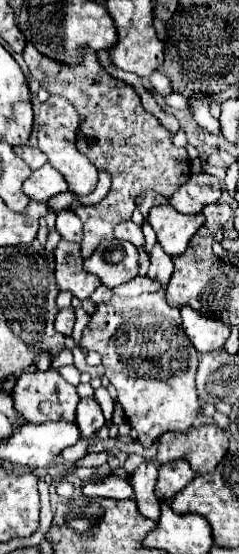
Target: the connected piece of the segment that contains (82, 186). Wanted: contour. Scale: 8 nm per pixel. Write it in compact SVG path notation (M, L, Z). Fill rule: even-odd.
M52 95L46 103L42 103L40 117L38 117L38 149L46 153L48 163L64 175L64 179L68 181L70 189L76 195L88 195L96 189L98 171L76 145L78 129L80 129L80 115L64 97Z

